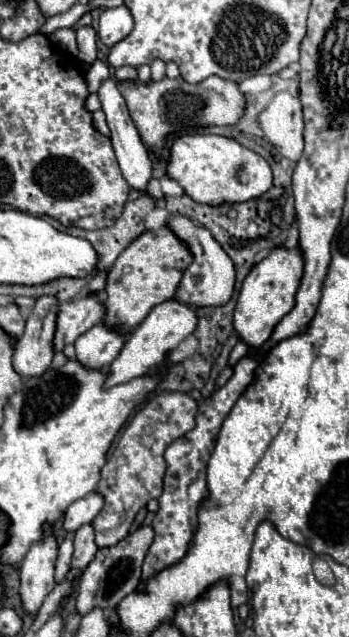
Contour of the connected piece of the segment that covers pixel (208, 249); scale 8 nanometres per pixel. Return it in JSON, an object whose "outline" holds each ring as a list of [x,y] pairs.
{"outline":[[[169,215],[167,227],[187,245],[187,249],[193,255],[193,263],[187,267],[187,271],[179,283],[179,289],[175,293],[175,301],[189,305],[189,307],[225,305],[231,299],[233,287],[235,287],[235,267],[233,267],[233,261],[229,259],[229,255],[221,249],[221,245],[213,239],[213,235],[205,227],[195,225],[189,217]]]}

